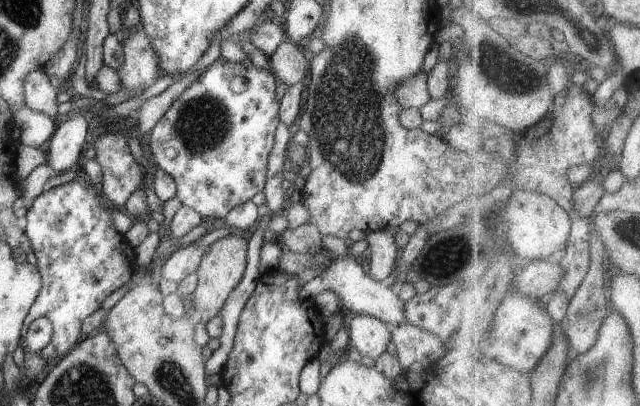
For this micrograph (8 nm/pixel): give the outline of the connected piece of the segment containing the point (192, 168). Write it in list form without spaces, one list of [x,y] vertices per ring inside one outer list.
[[[221,56],[208,59],[202,74],[193,80],[191,84],[184,89],[184,92],[176,98],[171,107],[160,118],[159,123],[151,130],[151,138],[149,138],[149,146],[151,147],[151,154],[157,168],[167,172],[168,176],[175,182],[176,197],[183,203],[184,206],[191,208],[197,212],[206,222],[217,221],[225,219],[227,214],[233,208],[242,206],[245,202],[251,201],[255,194],[263,192],[266,184],[266,172],[268,168],[268,158],[273,150],[275,144],[275,130],[279,124],[279,100],[275,96],[275,88],[280,85],[279,80],[275,78],[271,69],[257,68],[252,61],[245,60],[245,62],[233,63],[228,62]]]

